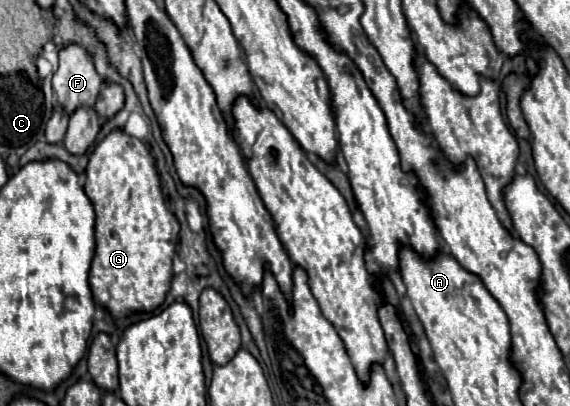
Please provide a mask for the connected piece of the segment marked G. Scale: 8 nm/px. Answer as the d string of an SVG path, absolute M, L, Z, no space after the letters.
M114 128L90 154L84 190L96 210L96 252L90 268L96 304L104 306L112 318L158 308L174 276L172 258L180 224L162 194L150 146Z

